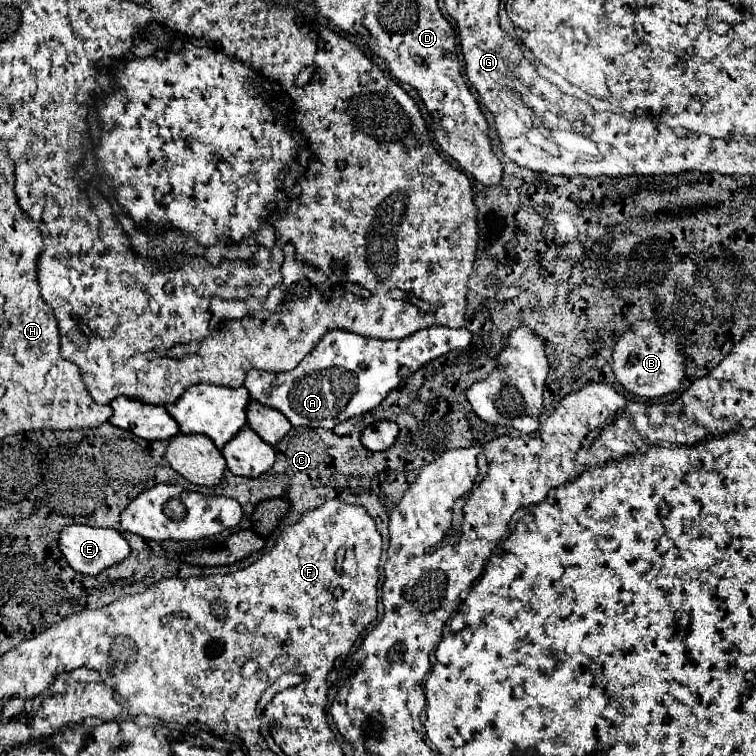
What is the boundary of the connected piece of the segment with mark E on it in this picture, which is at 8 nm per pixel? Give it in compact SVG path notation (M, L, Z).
M68 525L60 533L60 549L68 565L82 575L98 575L104 569L110 569L124 561L130 553L128 541L110 527L90 527L90 525Z

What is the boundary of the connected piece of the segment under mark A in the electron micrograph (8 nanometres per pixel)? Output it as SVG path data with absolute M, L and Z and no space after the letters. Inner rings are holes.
M428 327L400 341L380 341L336 329L330 331L296 369L288 373L264 373L252 369L244 387L258 403L282 411L294 427L332 429L342 421L376 409L390 391L424 363L454 349L468 349L470 337L468 329Z

